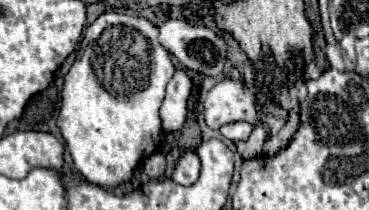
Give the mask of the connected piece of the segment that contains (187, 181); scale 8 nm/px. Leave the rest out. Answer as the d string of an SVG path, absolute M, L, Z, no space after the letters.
M186 152L178 158L176 162L176 170L172 174L172 180L182 184L182 186L192 186L198 180L200 172L200 160L196 152Z

